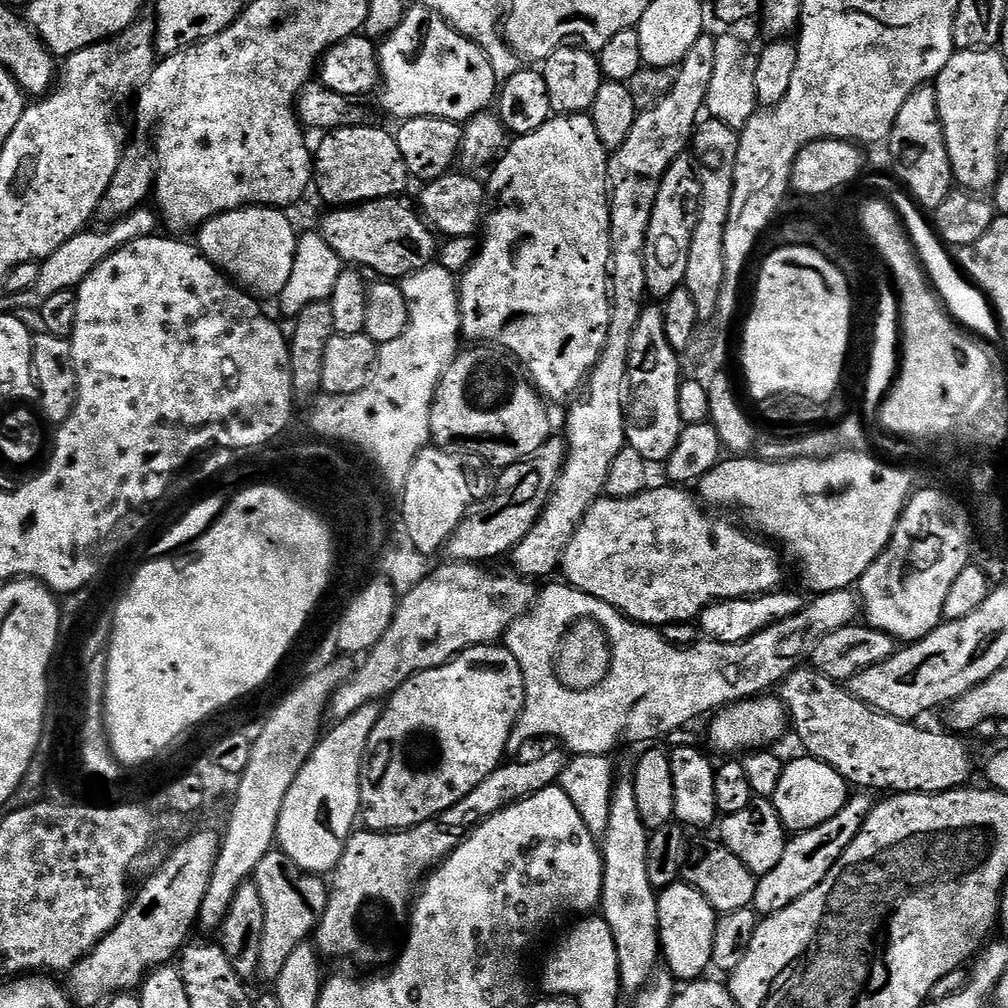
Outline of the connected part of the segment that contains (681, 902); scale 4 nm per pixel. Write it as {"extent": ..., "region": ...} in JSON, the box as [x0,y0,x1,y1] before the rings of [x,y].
{"extent":[658,882,718,982],"region":[[[677,882],[663,889],[658,896],[658,930],[662,964],[680,982],[701,979],[712,968],[714,930],[718,913],[694,890],[694,886]]]}

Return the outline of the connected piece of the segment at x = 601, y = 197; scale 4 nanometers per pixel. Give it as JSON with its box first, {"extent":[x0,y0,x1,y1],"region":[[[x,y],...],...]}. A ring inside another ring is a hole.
{"extent":[458,114,612,401],"region":[[[556,114],[546,121],[534,134],[515,137],[503,149],[502,155],[495,161],[491,169],[492,177],[486,180],[486,196],[496,203],[496,208],[489,207],[486,212],[486,223],[482,228],[482,243],[479,245],[472,265],[465,268],[458,280],[460,290],[460,330],[463,339],[475,342],[480,346],[495,346],[516,357],[522,365],[533,388],[544,397],[545,401],[573,399],[585,387],[592,368],[600,361],[604,343],[608,337],[608,323],[612,313],[612,297],[610,295],[610,181],[608,179],[609,149],[604,147],[602,138],[598,138],[598,130],[594,130],[594,122],[588,114]]]}

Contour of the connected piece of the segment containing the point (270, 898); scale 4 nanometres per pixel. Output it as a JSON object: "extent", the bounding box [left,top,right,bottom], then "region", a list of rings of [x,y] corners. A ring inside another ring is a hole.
{"extent":[254,850,329,982],"region":[[[273,850],[258,862],[254,883],[262,894],[264,925],[262,926],[262,946],[258,954],[259,979],[275,982],[282,974],[290,953],[302,946],[320,926],[320,919],[328,905],[329,885],[324,884],[319,875],[304,872],[286,853]]]}

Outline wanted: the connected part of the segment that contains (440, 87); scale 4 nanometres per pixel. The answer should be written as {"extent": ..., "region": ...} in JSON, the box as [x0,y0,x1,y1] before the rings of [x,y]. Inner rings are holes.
{"extent":[378,6,498,122],"region":[[[419,6],[409,7],[398,30],[394,30],[379,45],[381,85],[378,89],[380,108],[396,122],[429,116],[467,122],[493,107],[498,96],[498,81],[488,61],[488,55],[473,40],[455,32],[436,12]]]}

